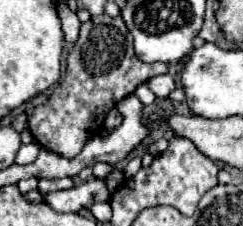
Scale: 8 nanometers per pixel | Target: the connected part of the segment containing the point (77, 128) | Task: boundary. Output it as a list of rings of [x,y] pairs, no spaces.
[[[93,16],[89,22],[81,24],[81,34],[67,56],[67,72],[63,82],[51,92],[45,104],[27,110],[29,130],[43,148],[65,158],[73,158],[83,150],[91,136],[97,136],[103,128],[105,114],[119,100],[135,92],[139,84],[165,72],[167,64],[145,64],[135,56],[133,36],[121,16]]]

